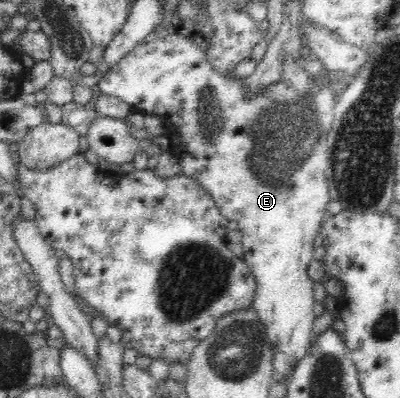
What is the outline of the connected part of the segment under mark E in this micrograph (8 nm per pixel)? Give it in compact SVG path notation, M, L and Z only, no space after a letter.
M158 24L153 28L150 34L147 34L136 46L135 49L124 56L119 63L111 69L105 76L98 82L98 86L101 93L108 94L109 96L116 96L123 100L131 107L135 107L145 113L156 114L163 119L163 124L166 128L166 133L173 137L178 138L175 143L172 143L168 148L173 156L178 158L178 162L181 165L181 174L189 176L197 181L209 195L213 197L215 205L219 207L219 212L222 216L231 222L231 226L237 228L242 234L242 249L244 250L244 261L249 266L251 275L256 279L256 289L254 290L255 296L252 307L258 314L258 317L263 321L266 326L266 333L268 339L271 341L273 349L273 374L272 382L277 380L285 380L287 376L291 377L295 368L295 365L307 354L308 348L312 345L311 329L313 328L313 320L315 320L315 314L313 313L313 289L314 281L308 275L309 263L313 260L313 242L315 236L320 232L322 222L327 218L326 212L327 204L331 200L330 192L328 189L328 180L326 177L327 160L324 159L327 152L326 149L326 137L329 135L329 131L332 127L334 119L333 109L336 103L337 94L331 88L331 82L320 77L320 74L312 77L314 86L309 92L301 92L296 95L293 89L287 86L282 80L276 83L270 84L259 94L250 94L246 90L245 80L235 78L227 73L221 73L217 69L213 68L213 65L206 59L206 52L203 51L195 42L192 42L189 38L179 36L176 34L166 33L162 24Z

